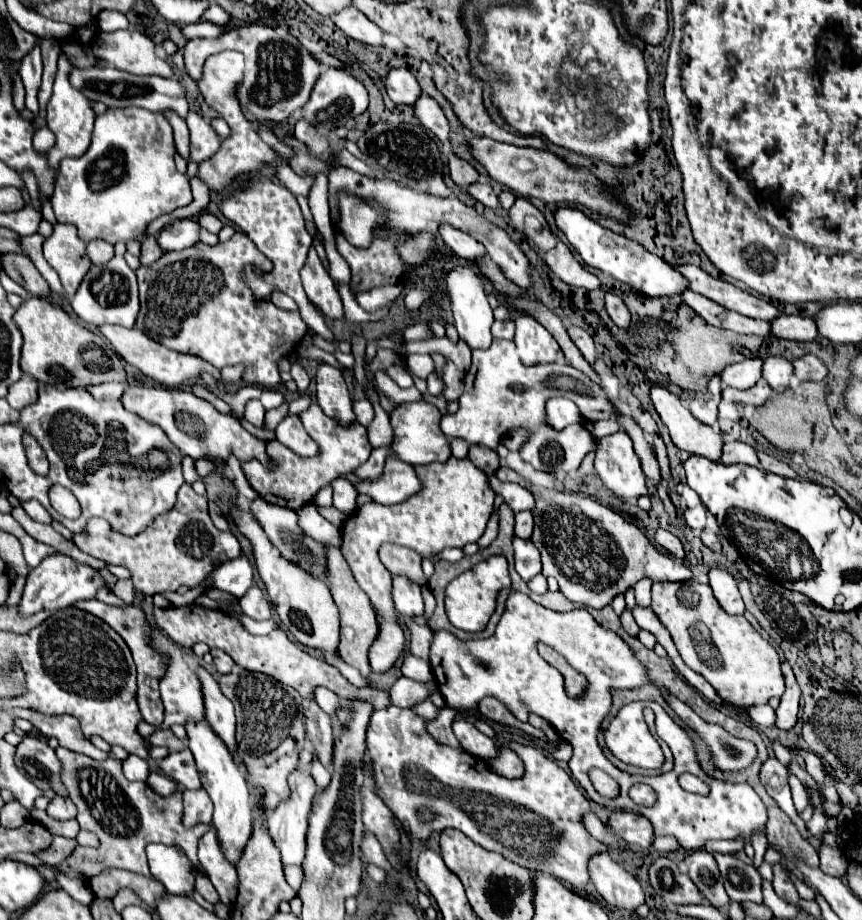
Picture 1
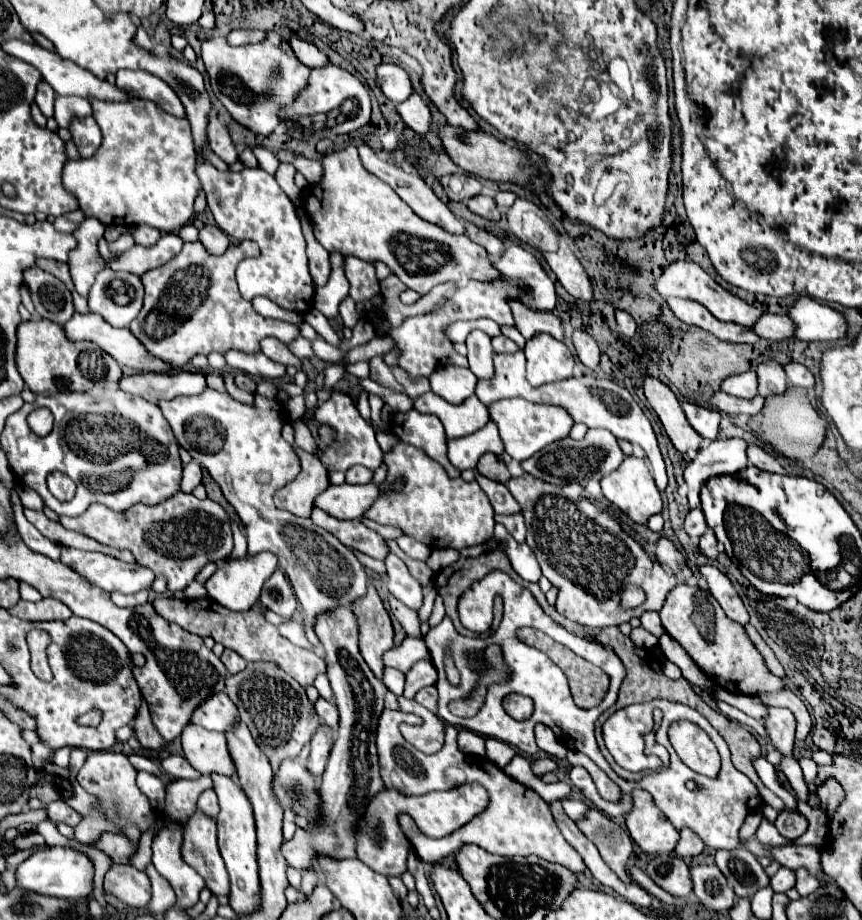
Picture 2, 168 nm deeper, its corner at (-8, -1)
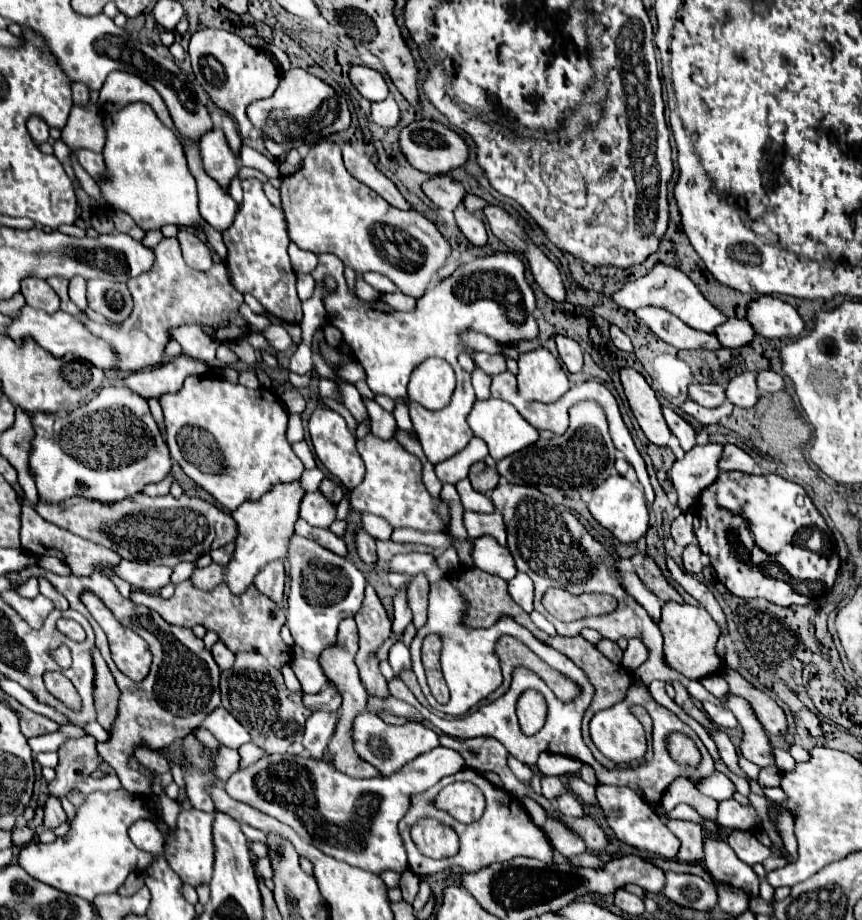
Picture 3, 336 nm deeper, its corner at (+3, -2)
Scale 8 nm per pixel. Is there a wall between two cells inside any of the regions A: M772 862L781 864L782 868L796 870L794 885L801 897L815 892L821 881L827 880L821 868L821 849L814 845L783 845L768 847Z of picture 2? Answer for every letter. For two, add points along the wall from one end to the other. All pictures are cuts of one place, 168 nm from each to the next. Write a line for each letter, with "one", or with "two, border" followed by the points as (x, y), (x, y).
A: two, border (796, 870), (803, 867), (820, 881)

